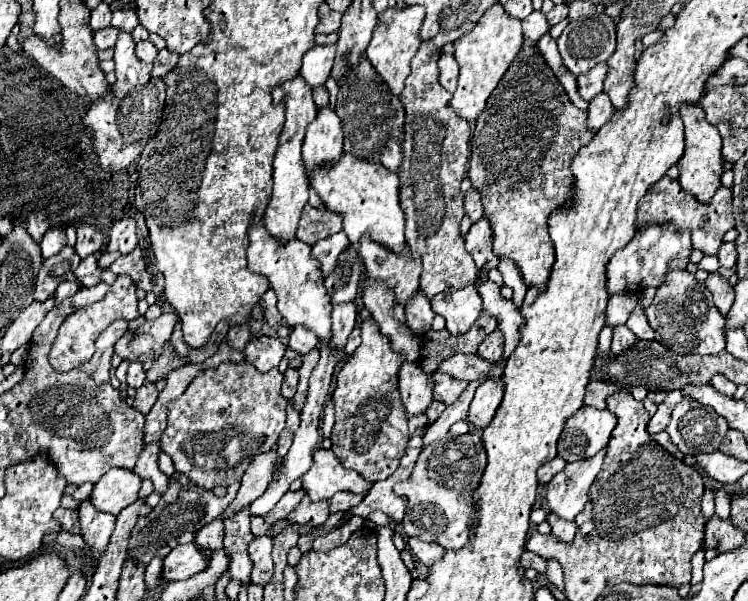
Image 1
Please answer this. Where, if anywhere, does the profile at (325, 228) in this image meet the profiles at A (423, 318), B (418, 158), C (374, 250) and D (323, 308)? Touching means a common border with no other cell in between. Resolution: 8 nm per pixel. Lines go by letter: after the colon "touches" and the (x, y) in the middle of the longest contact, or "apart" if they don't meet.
A: apart
B: apart
C: apart
D: touches (303, 241)

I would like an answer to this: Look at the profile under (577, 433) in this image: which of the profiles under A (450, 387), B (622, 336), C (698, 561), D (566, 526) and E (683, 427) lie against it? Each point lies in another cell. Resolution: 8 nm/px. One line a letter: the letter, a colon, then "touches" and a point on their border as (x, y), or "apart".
A: apart
B: apart
C: apart
D: apart
E: apart

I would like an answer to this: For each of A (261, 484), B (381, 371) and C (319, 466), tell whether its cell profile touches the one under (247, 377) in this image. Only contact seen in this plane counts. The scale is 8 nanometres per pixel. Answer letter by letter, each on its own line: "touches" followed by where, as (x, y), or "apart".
A: touches (251, 462)
B: apart
C: apart

